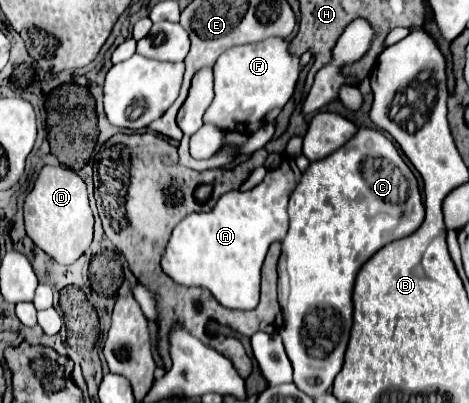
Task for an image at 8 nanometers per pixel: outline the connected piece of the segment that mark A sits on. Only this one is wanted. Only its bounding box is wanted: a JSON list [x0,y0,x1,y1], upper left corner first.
[162,157,300,309]

